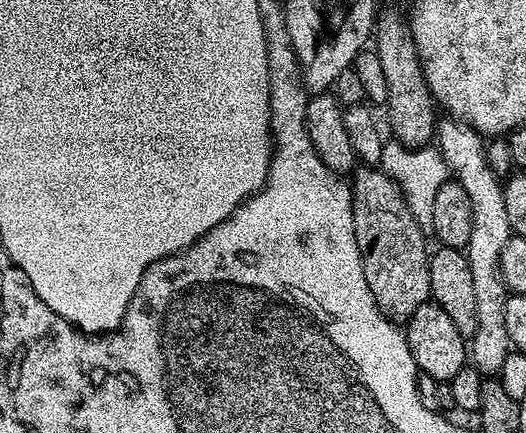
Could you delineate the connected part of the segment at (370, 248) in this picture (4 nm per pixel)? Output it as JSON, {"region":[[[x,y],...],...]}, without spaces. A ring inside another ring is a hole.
{"region":[[[360,164],[351,186],[353,231],[363,257],[363,281],[369,283],[380,311],[396,323],[405,323],[427,301],[432,300],[429,283],[429,237],[422,233],[402,194],[401,187],[379,167]]]}

